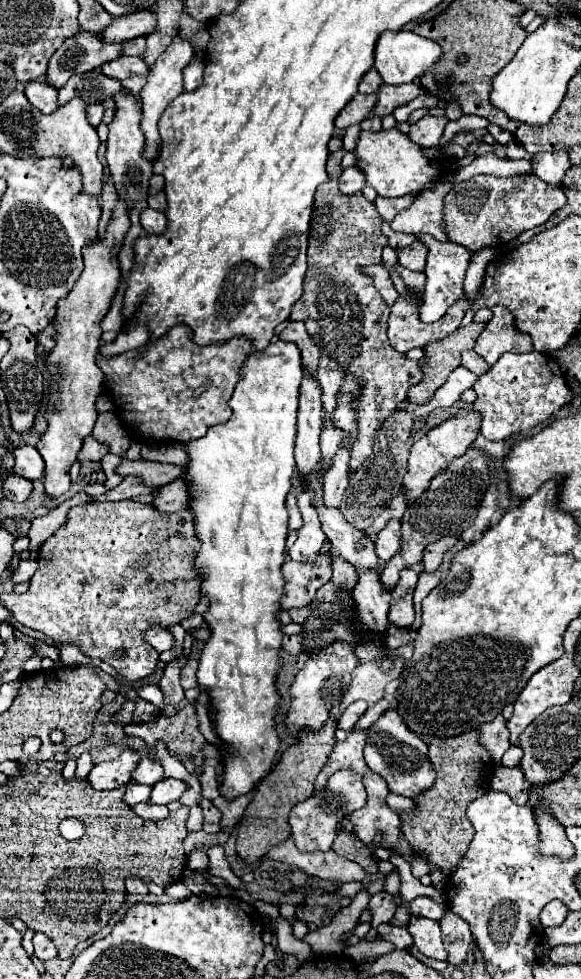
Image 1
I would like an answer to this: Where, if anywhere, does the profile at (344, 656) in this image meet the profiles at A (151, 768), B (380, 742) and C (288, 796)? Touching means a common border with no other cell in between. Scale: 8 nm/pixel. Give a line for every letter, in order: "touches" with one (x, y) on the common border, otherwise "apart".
A: apart
B: apart
C: touches (315, 730)

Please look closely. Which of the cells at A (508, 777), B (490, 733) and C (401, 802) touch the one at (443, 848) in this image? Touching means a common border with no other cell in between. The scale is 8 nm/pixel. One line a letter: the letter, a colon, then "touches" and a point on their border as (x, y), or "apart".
A: touches (492, 777)
B: touches (485, 748)
C: touches (409, 811)

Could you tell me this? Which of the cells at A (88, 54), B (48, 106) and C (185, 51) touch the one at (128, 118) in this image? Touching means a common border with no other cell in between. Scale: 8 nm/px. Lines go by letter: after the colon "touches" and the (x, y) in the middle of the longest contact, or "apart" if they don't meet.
A: apart
B: apart
C: touches (143, 133)

